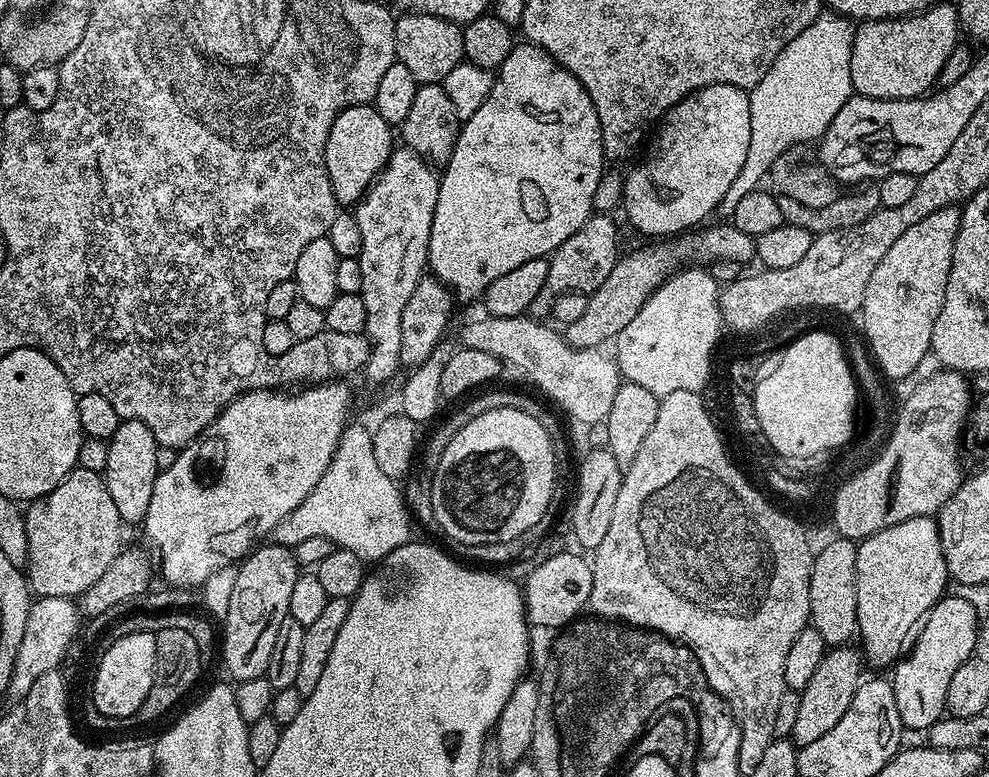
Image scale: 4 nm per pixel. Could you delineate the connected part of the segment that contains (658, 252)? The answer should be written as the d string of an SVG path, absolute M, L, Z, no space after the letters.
M730 222L720 223L724 224L709 223L681 235L678 239L661 243L664 244L662 246L640 248L629 256L621 255L602 286L588 296L583 315L566 326L568 343L575 348L600 348L607 340L608 343L615 341L619 332L642 310L643 304L681 265L695 262L697 265L707 266L719 260L738 262L741 266L753 263L756 260L755 239L750 234L742 234L742 230L738 230Z

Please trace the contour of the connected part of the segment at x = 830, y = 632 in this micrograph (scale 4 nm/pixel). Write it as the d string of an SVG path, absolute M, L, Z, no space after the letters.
M835 538L812 558L810 570L810 626L822 634L825 645L844 646L858 632L858 594L856 593L857 541Z

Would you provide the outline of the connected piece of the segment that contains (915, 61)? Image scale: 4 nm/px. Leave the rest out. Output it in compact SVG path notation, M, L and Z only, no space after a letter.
M937 2L934 7L913 16L863 21L856 28L854 46L850 50L853 93L883 100L909 100L925 95L939 81L942 66L946 66L946 58L950 58L960 35L956 5L952 2Z

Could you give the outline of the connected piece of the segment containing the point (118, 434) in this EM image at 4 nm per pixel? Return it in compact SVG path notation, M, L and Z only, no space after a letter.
M121 420L118 430L114 430L107 441L106 470L102 474L106 490L110 490L110 499L113 500L121 521L125 525L139 525L146 518L146 510L150 510L150 494L154 494L154 482L161 471L156 439L146 422Z

